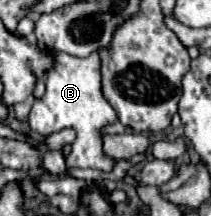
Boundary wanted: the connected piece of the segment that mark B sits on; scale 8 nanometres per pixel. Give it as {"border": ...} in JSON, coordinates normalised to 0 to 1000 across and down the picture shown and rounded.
{"border":[[[261,245],[251,292],[223,319],[223,421],[194,458],[166,458],[137,523],[147,606],[185,625],[242,625],[308,588],[346,588],[365,606],[365,644],[336,708],[318,718],[318,773],[431,773],[526,792],[545,745],[488,699],[479,597],[536,569],[555,569],[555,523],[479,431],[469,255],[431,245],[422,264],[374,273],[318,245]]]}

